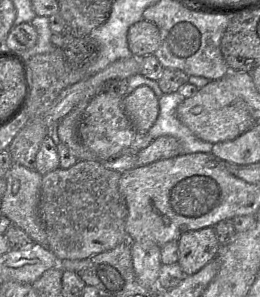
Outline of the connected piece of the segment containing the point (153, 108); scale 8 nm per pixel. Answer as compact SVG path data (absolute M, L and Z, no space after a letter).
M140 86L123 98L123 108L137 132L148 133L159 115L159 101L148 86Z

